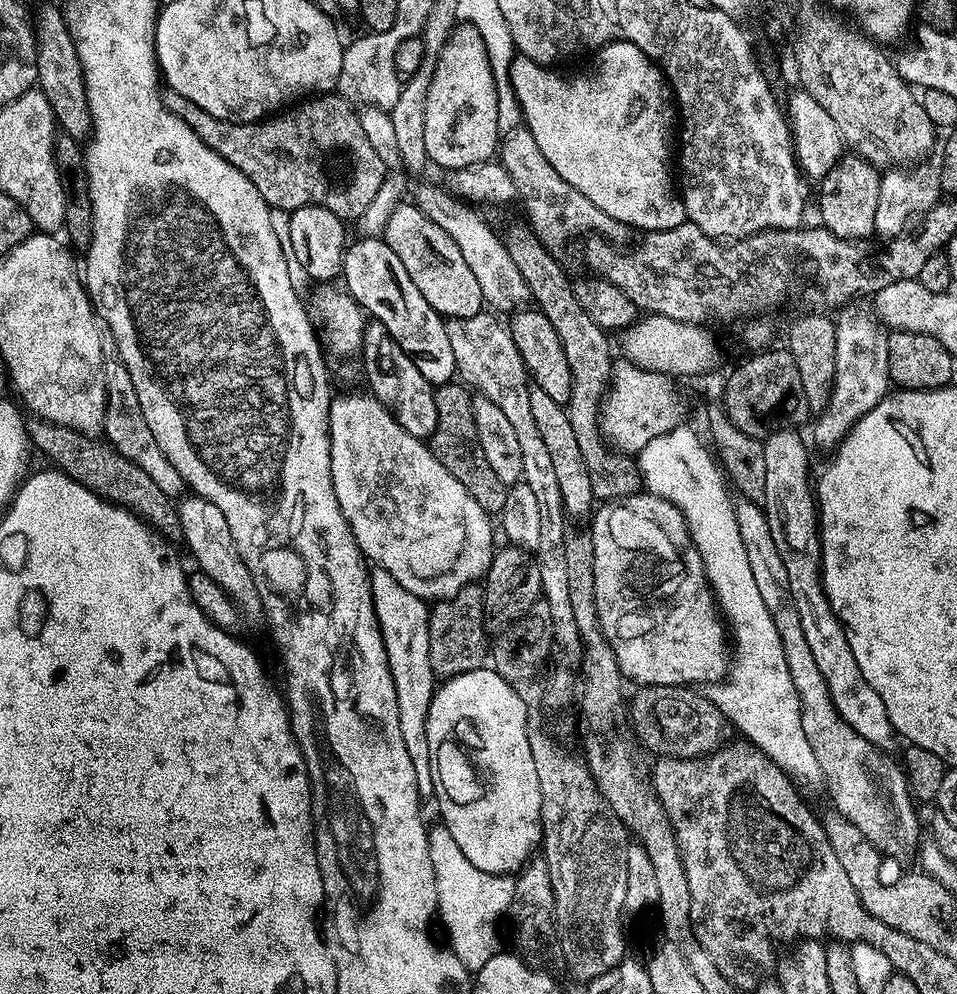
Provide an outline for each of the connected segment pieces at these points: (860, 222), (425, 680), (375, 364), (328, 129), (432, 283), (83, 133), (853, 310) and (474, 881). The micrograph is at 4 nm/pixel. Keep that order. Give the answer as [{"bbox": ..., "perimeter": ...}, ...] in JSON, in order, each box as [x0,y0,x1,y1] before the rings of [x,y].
[{"bbox":[819,154,881,240],"perimeter":[[[845,154],[819,181],[820,220],[823,227],[829,228],[838,238],[847,240],[866,240],[875,233],[874,214],[878,207],[878,186],[881,169],[869,160],[855,154]]]},{"bbox":[372,568,438,798],"perimeter":[[[376,568],[372,577],[372,605],[378,618],[382,642],[386,646],[386,658],[390,674],[394,678],[394,694],[398,694],[398,724],[402,726],[402,740],[414,762],[414,774],[418,778],[421,797],[428,798],[434,792],[432,755],[426,738],[426,718],[432,695],[438,687],[438,677],[430,666],[429,605],[398,582],[385,568]]]},{"bbox":[364,322,438,441],"perimeter":[[[377,322],[364,325],[364,376],[368,379],[367,387],[371,395],[385,404],[392,413],[392,417],[399,422],[402,430],[414,434],[419,440],[427,441],[438,426],[438,406],[434,386],[422,378],[418,366],[414,366],[412,359],[394,342],[390,330]]]},{"bbox":[163,90,384,222],"perimeter":[[[171,90],[165,91],[163,98],[164,105],[174,114],[178,114],[182,122],[189,124],[198,134],[198,138],[202,138],[212,150],[222,154],[235,168],[242,170],[242,174],[246,174],[246,178],[250,178],[254,186],[258,186],[258,194],[262,194],[271,209],[280,208],[291,213],[307,204],[326,206],[326,210],[338,214],[340,220],[354,222],[362,214],[366,194],[376,192],[384,181],[384,160],[368,137],[369,129],[361,122],[357,109],[339,94],[313,95],[255,124],[235,124],[229,120],[214,118],[214,114],[206,114],[202,106],[194,106],[194,102]]]},{"bbox":[382,202,485,320],"perimeter":[[[402,202],[396,207],[394,214],[390,214],[390,222],[386,222],[382,239],[394,254],[398,254],[402,266],[406,266],[406,274],[410,274],[410,282],[418,286],[422,298],[430,302],[439,316],[457,320],[474,318],[474,314],[485,311],[482,286],[478,286],[470,266],[466,266],[458,246],[454,246],[454,238],[450,238],[442,226],[434,226],[434,222],[430,222],[415,203]]]},{"bbox":[34,4,92,142],"perimeter":[[[44,4],[34,12],[34,31],[36,34],[36,53],[38,54],[38,74],[36,84],[39,91],[46,94],[54,114],[59,131],[84,142],[92,134],[92,115],[88,109],[88,96],[82,62],[74,46],[74,38],[68,29],[63,11],[52,4]]]},{"bbox":[812,302,889,449],"perimeter":[[[849,302],[834,316],[834,376],[826,406],[815,417],[812,436],[820,448],[831,449],[843,440],[857,421],[861,420],[888,395],[888,334],[889,329],[880,323],[875,311],[864,302]]]},{"bbox":[428,822,516,974],"perimeter":[[[436,822],[428,828],[428,849],[438,886],[439,923],[444,923],[448,931],[450,951],[474,974],[501,951],[500,919],[509,915],[516,881],[511,875],[487,872],[474,866],[443,823]]]}]

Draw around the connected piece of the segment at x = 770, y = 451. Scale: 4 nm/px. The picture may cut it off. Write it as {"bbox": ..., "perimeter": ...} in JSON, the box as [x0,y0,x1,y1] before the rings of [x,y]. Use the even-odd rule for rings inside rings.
{"bbox":[762,428,898,750],"perimeter":[[[779,428],[762,440],[766,454],[762,507],[768,516],[770,535],[778,546],[778,554],[782,554],[782,563],[786,565],[790,594],[798,610],[798,622],[802,624],[806,646],[810,646],[810,654],[814,656],[822,678],[826,678],[826,690],[830,690],[830,698],[840,717],[858,730],[866,742],[881,750],[891,749],[891,744],[898,740],[898,733],[890,722],[890,714],[886,714],[886,706],[882,706],[882,698],[878,698],[874,686],[862,678],[862,670],[858,670],[858,662],[854,662],[850,642],[846,642],[844,627],[832,612],[820,582],[820,529],[810,472],[808,476],[808,448],[794,429]]]}

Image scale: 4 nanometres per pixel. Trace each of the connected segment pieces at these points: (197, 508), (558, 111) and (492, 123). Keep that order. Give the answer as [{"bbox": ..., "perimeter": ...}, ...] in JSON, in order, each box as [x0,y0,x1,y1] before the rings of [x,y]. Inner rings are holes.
[{"bbox":[178,494,264,620],"perimeter":[[[197,494],[188,495],[185,495],[178,504],[179,531],[184,534],[193,558],[200,563],[197,564],[199,571],[205,572],[210,578],[214,578],[226,590],[226,594],[230,594],[232,601],[239,606],[241,613],[247,619],[248,616],[252,620],[261,619],[264,616],[264,603],[260,597],[258,586],[254,582],[254,574],[250,570],[250,566],[246,566],[238,546],[230,534],[226,514],[222,514],[222,510],[218,510],[218,506],[214,506],[214,502],[210,502]]]},{"bbox":[509,40,686,233],"perimeter":[[[611,40],[595,53],[596,61],[592,64],[592,72],[584,72],[581,76],[563,76],[552,66],[535,64],[530,58],[517,55],[509,68],[509,80],[513,86],[513,92],[516,100],[520,104],[521,114],[523,116],[523,127],[534,134],[534,142],[538,142],[538,147],[542,154],[546,154],[546,162],[578,190],[578,194],[586,194],[598,210],[610,214],[618,223],[627,226],[629,229],[640,228],[641,233],[657,232],[658,230],[674,230],[674,226],[682,226],[686,222],[686,213],[684,211],[684,201],[681,193],[678,191],[677,181],[674,179],[674,92],[670,87],[661,67],[652,60],[645,52],[634,42],[629,40]]]},{"bbox":[425,23,502,170],"perimeter":[[[457,23],[448,36],[446,46],[440,51],[440,57],[436,59],[429,94],[426,95],[425,118],[426,154],[433,165],[451,170],[491,160],[497,155],[502,133],[498,126],[498,95],[495,94],[494,74],[483,38],[472,24]]]}]

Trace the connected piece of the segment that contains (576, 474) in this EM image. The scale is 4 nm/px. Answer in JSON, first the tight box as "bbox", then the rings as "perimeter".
{"bbox":[530,386,594,520],"perimeter":[[[532,386],[530,387],[530,410],[534,413],[534,426],[538,426],[538,431],[542,433],[542,442],[550,454],[550,459],[554,466],[554,474],[558,477],[558,490],[562,490],[565,513],[571,519],[573,516],[576,520],[582,519],[583,516],[585,518],[591,517],[594,512],[594,497],[590,486],[590,470],[586,470],[586,462],[582,458],[582,449],[579,448],[578,442],[574,439],[574,429],[570,426],[567,407],[554,402],[554,398],[550,398],[550,394],[546,394],[546,390]]]}

